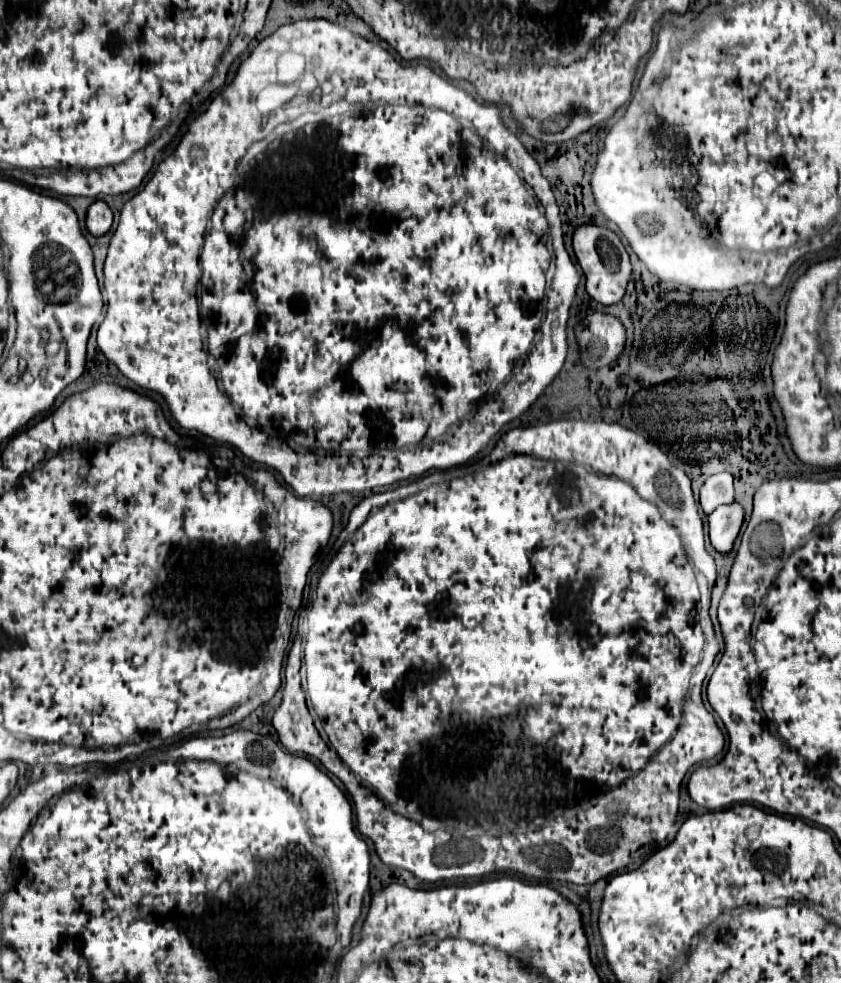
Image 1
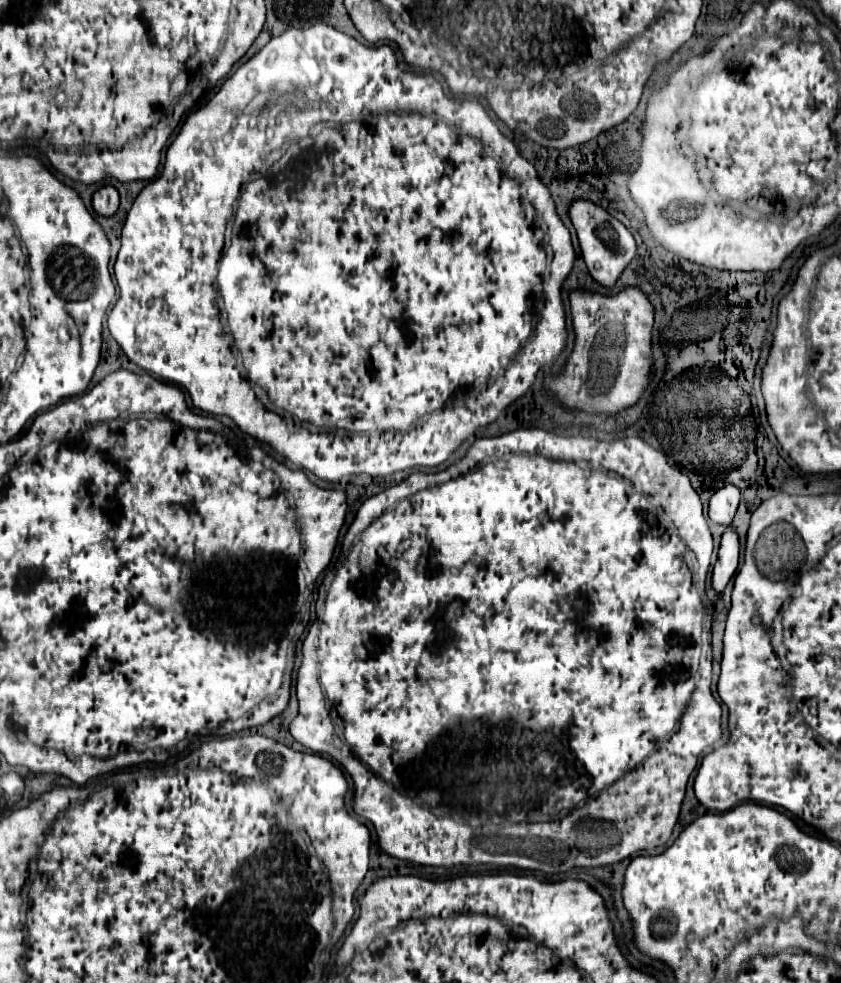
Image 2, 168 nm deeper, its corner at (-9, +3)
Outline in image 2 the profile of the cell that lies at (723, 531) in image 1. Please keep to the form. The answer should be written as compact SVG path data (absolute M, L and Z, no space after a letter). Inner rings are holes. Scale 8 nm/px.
M725 526L725 532L721 536L721 548L719 548L719 556L717 556L717 564L713 568L713 588L721 594L729 582L729 578L735 574L737 570L737 562L739 562L739 534L733 526Z

